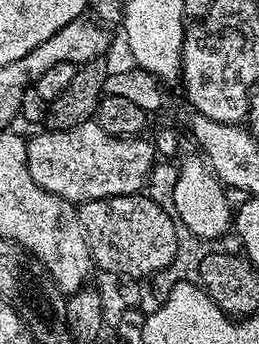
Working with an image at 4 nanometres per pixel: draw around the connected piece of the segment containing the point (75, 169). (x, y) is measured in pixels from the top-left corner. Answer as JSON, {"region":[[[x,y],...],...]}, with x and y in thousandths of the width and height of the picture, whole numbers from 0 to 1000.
{"region":[[[355,346],[282,375],[166,384],[147,390],[127,410],[104,413],[116,509],[131,520],[131,532],[147,532],[147,544],[224,567],[247,584],[282,590],[320,590],[398,573],[467,573],[490,561],[541,561],[552,552],[556,526],[564,538],[595,491],[587,465],[610,456],[587,410],[583,416],[552,410],[560,401],[541,392],[444,398],[413,387]]]}

